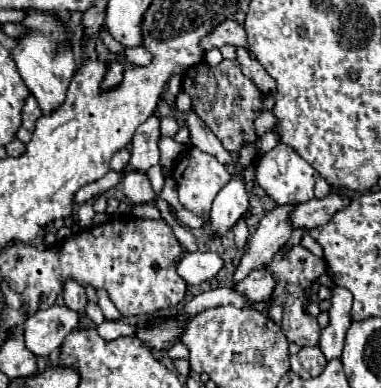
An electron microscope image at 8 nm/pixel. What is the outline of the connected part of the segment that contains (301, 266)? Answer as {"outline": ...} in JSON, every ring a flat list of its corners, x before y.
{"outline":[[283,245,273,261,269,265,265,265,265,269,273,275,275,279,275,291,269,297,269,309,267,309,267,317,271,321,275,321,281,331,285,333,285,337,293,343,297,343,299,347,307,347,307,345,319,345,319,337,321,337,321,327,317,323,315,317,311,317,307,313,307,303,309,303,309,289,311,285,325,273,327,265,323,259,315,257,311,251,307,251,301,245,293,245,287,247]]}

